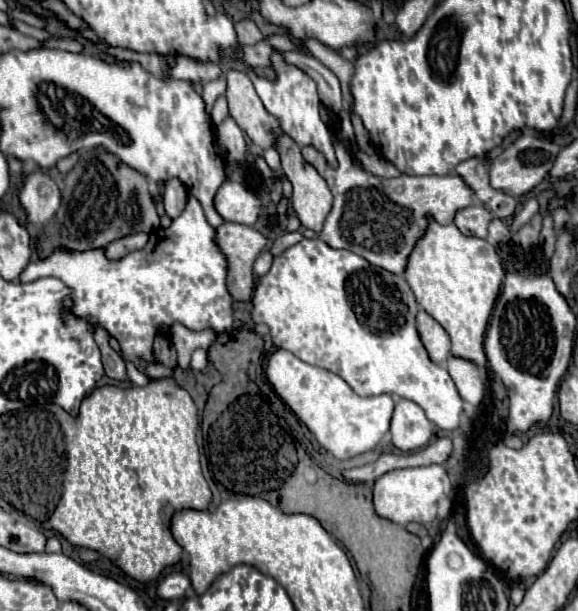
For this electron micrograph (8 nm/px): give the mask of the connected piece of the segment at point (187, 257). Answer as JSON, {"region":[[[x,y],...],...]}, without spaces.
{"region":[[[189,196],[187,206],[183,212],[173,218],[169,228],[157,228],[151,232],[149,242],[143,250],[135,250],[119,260],[109,260],[105,256],[105,248],[99,250],[53,250],[47,258],[27,264],[23,274],[19,276],[21,282],[33,282],[45,276],[59,278],[65,286],[71,288],[69,312],[75,318],[83,318],[89,324],[89,330],[95,328],[107,330],[111,338],[119,342],[119,354],[123,360],[133,362],[139,372],[145,374],[147,366],[155,362],[153,354],[153,340],[155,336],[169,336],[169,330],[175,322],[187,326],[189,330],[213,330],[215,334],[233,330],[233,298],[227,290],[227,270],[229,262],[225,254],[219,250],[215,228],[207,222],[199,200]]]}

